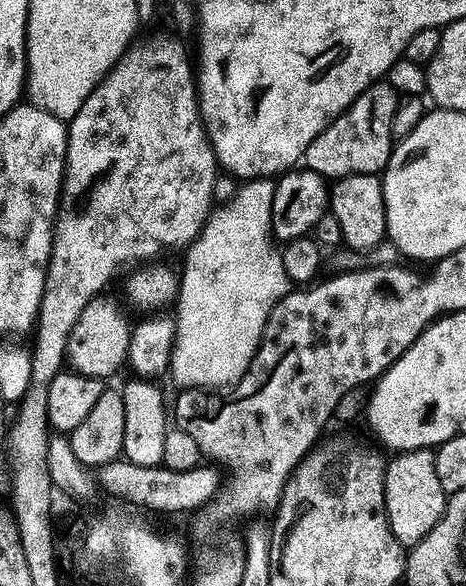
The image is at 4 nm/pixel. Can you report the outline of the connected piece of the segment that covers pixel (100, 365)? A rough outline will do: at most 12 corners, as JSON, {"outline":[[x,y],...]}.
{"outline":[[93,297],[69,336],[78,373],[109,379],[128,362],[129,317]]}

